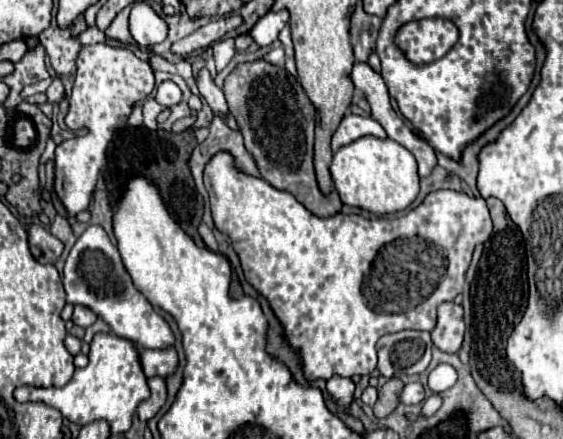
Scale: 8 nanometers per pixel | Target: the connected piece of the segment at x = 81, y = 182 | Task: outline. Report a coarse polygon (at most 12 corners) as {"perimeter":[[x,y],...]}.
{"perimeter":[[82,46],[54,190],[70,216],[92,200],[106,148],[154,88],[125,46]]}

